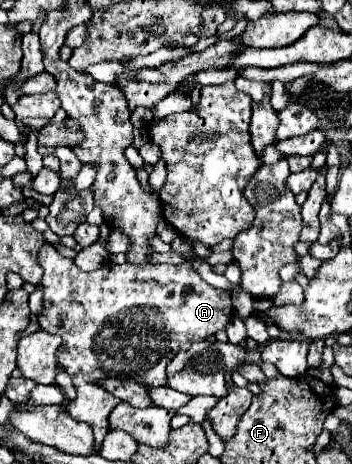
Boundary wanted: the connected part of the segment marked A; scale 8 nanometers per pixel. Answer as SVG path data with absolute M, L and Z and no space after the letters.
M43 246L39 252L39 264L43 266L43 312L39 314L41 330L59 334L63 338L57 360L69 376L83 374L87 382L103 378L133 378L147 386L165 386L167 366L181 350L189 350L193 342L201 342L207 336L225 330L233 314L231 292L213 288L207 284L191 264L147 264L127 266L105 262L93 272L79 272L73 260L57 254L53 246Z

